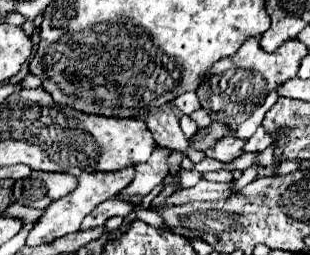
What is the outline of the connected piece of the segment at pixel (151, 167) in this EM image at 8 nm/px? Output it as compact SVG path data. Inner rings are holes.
M156 147L146 163L134 165L134 169L136 169L134 181L122 193L118 193L118 197L126 203L130 203L130 197L146 197L166 177L166 173L168 173L168 163L166 163L168 155L170 155L170 149Z

